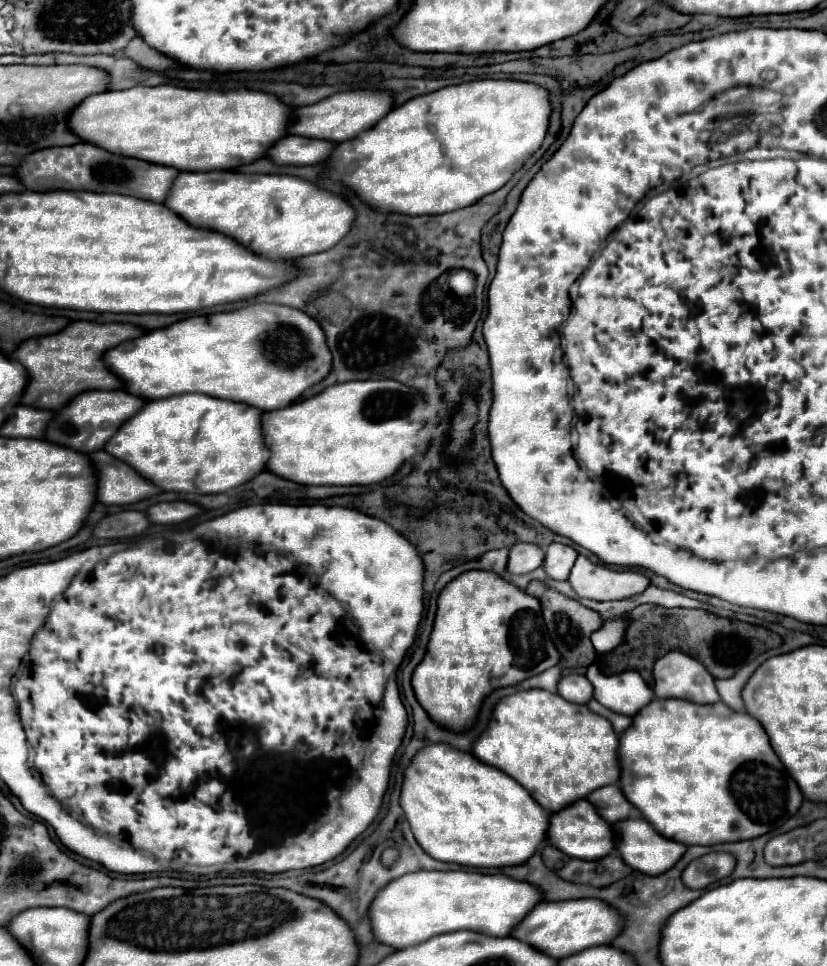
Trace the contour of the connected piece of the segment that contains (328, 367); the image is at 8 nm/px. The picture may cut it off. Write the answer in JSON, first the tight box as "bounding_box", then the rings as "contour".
{"bounding_box":[104,303,332,411],"contour":[[[256,303],[228,313],[188,317],[160,331],[156,329],[138,339],[120,343],[108,351],[104,361],[118,377],[126,381],[128,391],[146,399],[164,399],[180,393],[204,393],[220,399],[244,401],[262,411],[288,407],[306,389],[320,383],[332,371],[332,353],[326,345],[320,323],[300,309],[270,303]]]}

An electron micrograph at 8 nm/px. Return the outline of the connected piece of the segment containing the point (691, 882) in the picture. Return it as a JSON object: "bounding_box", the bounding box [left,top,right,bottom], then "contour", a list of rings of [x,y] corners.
{"bounding_box":[682,851,736,889],"contour":[[[712,851],[688,863],[682,873],[682,881],[690,889],[706,889],[708,885],[732,875],[736,867],[736,857],[724,851]]]}

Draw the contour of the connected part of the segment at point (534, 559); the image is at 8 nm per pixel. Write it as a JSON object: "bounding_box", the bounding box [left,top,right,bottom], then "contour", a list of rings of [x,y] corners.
{"bounding_box":[508,543,544,573],"contour":[[[518,543],[510,549],[508,571],[510,573],[528,573],[540,567],[544,561],[544,551],[534,543]]]}

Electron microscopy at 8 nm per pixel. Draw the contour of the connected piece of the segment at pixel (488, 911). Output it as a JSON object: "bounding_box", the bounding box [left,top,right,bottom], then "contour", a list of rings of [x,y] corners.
{"bounding_box":[370,871,544,949],"contour":[[[416,871],[394,879],[376,895],[370,907],[370,919],[374,937],[380,943],[404,949],[408,945],[418,945],[428,937],[460,929],[506,937],[540,901],[544,901],[540,887],[528,881],[516,881],[502,873],[484,875],[468,871]]]}

